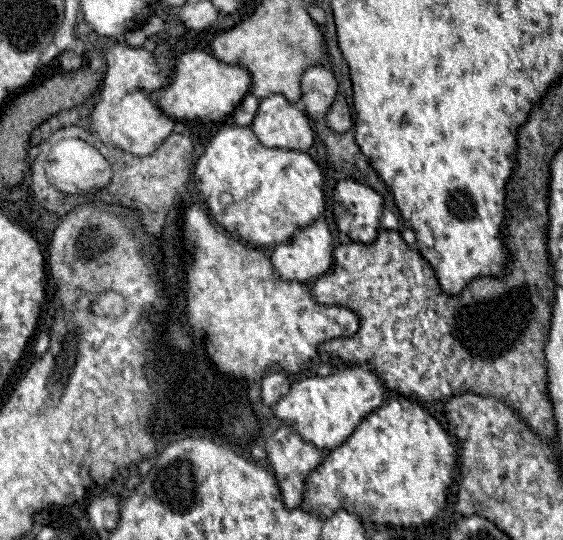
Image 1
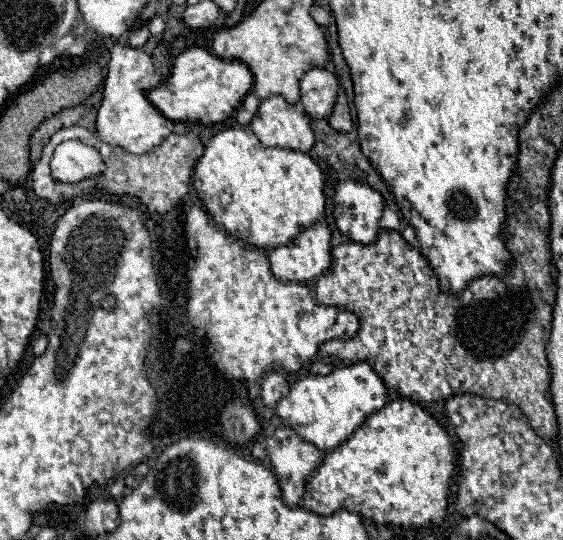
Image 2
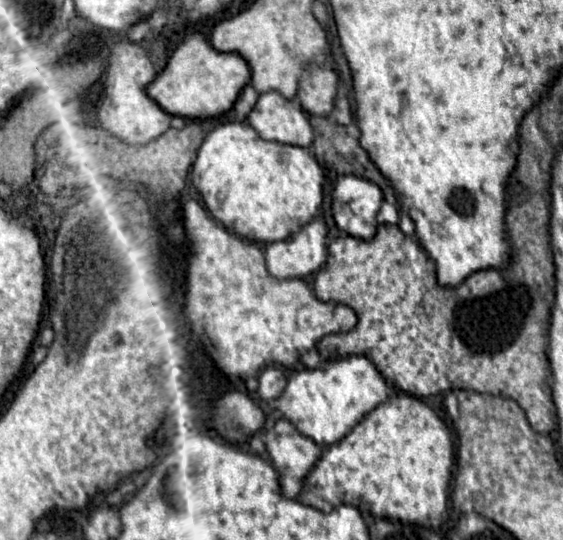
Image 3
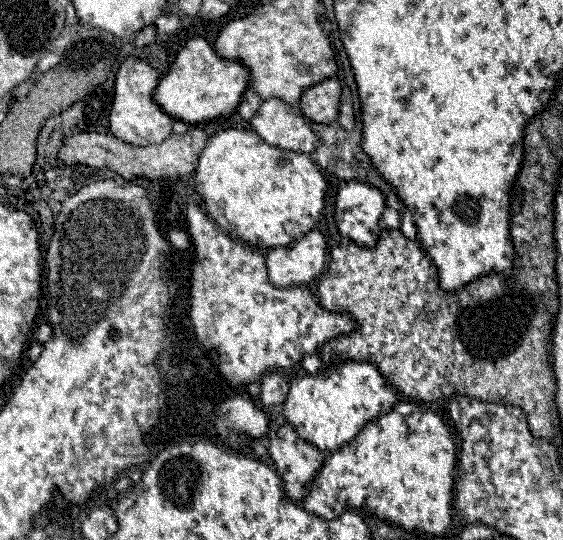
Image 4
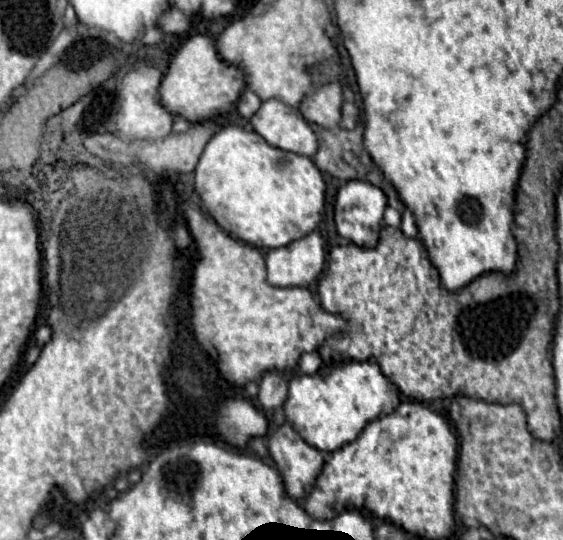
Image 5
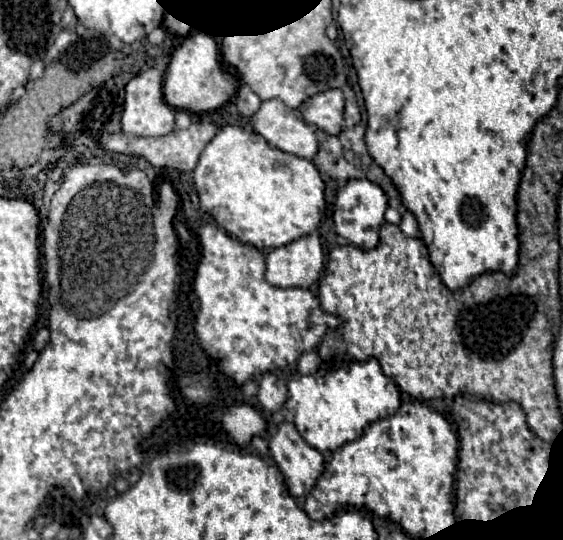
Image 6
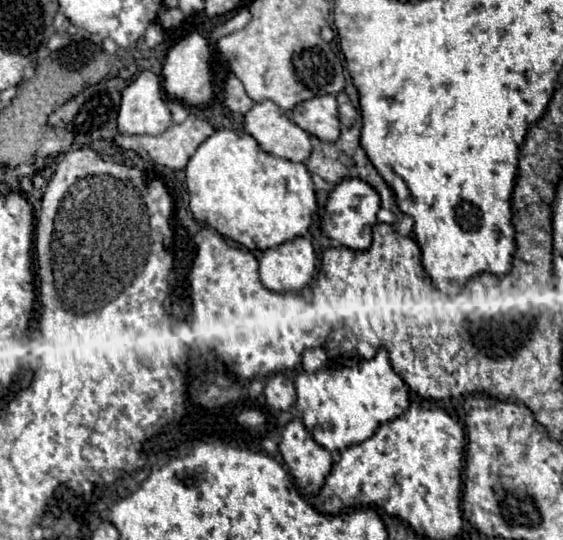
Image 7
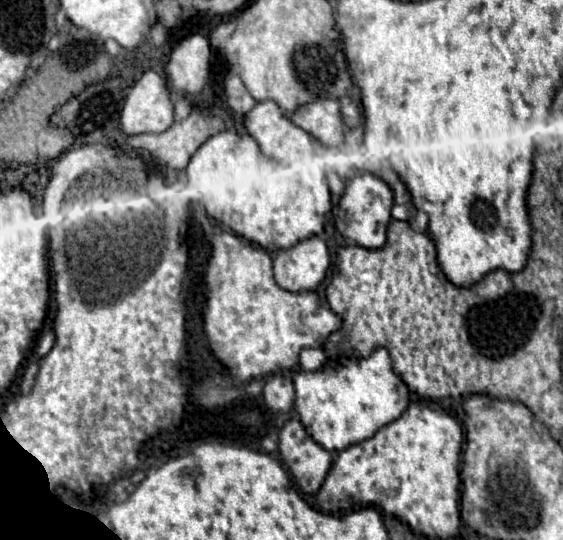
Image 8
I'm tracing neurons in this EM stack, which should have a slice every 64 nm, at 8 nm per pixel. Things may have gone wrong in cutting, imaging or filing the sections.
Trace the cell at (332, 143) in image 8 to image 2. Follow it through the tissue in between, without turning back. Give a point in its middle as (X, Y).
(319, 88)

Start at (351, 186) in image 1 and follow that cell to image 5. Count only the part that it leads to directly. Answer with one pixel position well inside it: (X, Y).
(360, 207)

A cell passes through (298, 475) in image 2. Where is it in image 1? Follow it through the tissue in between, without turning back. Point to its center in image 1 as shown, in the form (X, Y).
(291, 458)

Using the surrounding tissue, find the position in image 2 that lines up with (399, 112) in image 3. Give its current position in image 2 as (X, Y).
(401, 118)

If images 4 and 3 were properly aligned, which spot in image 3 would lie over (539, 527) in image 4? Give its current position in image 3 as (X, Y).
(537, 521)

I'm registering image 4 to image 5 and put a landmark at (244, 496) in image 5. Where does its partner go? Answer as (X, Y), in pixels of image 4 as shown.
(244, 496)

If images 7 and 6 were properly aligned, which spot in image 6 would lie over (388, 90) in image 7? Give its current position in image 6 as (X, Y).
(396, 89)

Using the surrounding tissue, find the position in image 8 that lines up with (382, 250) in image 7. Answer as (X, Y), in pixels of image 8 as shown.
(396, 248)

